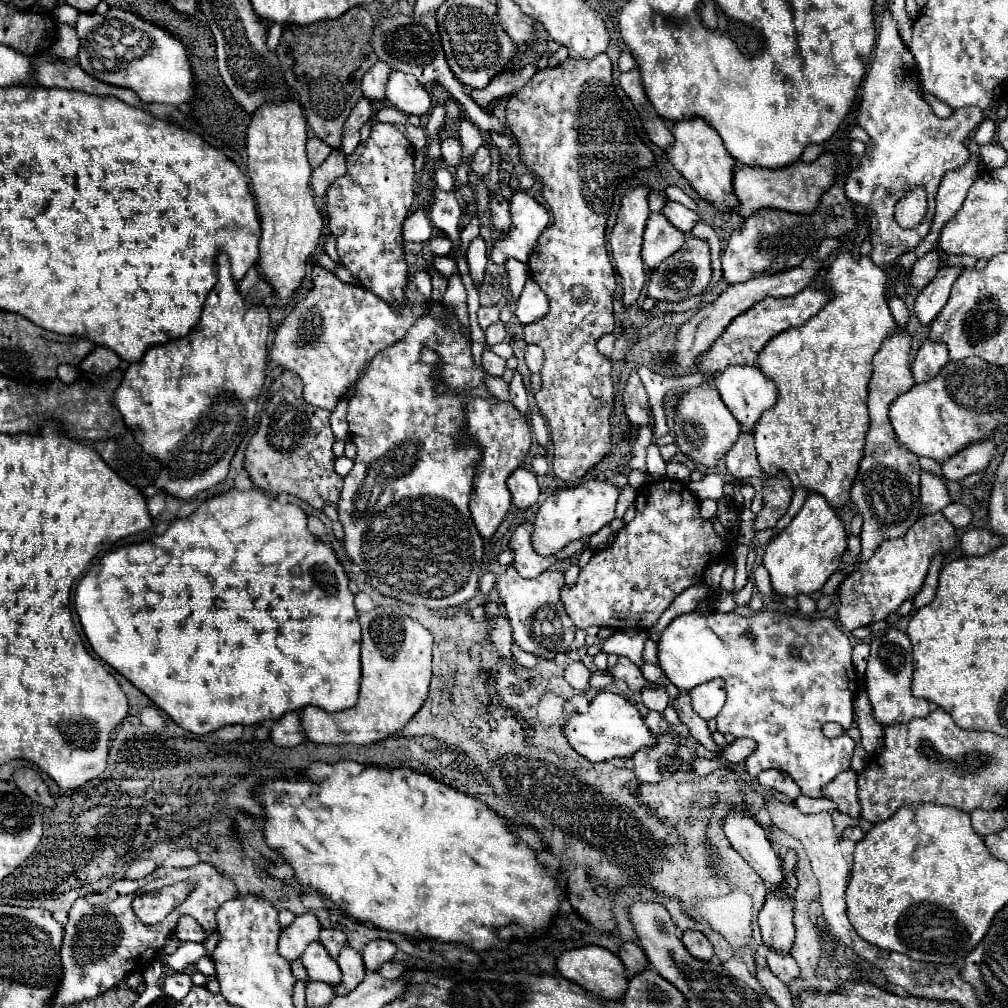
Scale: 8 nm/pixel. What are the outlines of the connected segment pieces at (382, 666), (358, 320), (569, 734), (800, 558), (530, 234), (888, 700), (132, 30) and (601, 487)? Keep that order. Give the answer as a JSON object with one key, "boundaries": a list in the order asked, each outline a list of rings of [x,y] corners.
{"boundaries":[[[[378,606],[360,614],[362,688],[354,708],[328,714],[316,706],[302,710],[304,734],[316,744],[372,744],[400,732],[422,708],[432,676],[432,634],[396,606]]],[[[322,268],[312,272],[312,284],[308,296],[288,312],[276,330],[270,360],[302,378],[308,404],[334,410],[338,400],[356,382],[358,370],[380,350],[400,340],[426,308],[406,304],[400,314],[370,290],[346,284]]],[[[610,692],[596,694],[586,714],[572,714],[568,722],[564,724],[564,736],[568,744],[574,748],[574,752],[584,756],[588,762],[628,758],[634,752],[638,752],[642,746],[654,744],[654,736],[646,728],[636,706],[630,704],[626,698],[618,694],[610,694]]],[[[812,492],[796,518],[774,540],[770,540],[764,552],[764,568],[770,574],[772,590],[776,594],[786,598],[796,598],[798,594],[810,596],[822,590],[826,580],[838,570],[844,552],[846,532],[842,520],[820,494]]],[[[526,192],[514,194],[510,202],[512,230],[494,242],[490,259],[494,264],[502,264],[506,258],[516,258],[526,262],[536,246],[536,240],[544,226],[548,226],[548,212]]],[[[890,628],[886,634],[878,636],[870,644],[870,658],[866,668],[866,694],[872,706],[872,716],[882,724],[906,724],[914,718],[926,718],[930,714],[930,704],[912,696],[910,680],[912,680],[912,646],[904,632]]],[[[110,8],[106,14],[80,14],[76,20],[76,34],[80,38],[78,64],[96,80],[120,88],[130,88],[142,102],[182,104],[194,96],[192,70],[186,58],[186,48],[176,36],[156,28],[132,12]]],[[[588,480],[574,488],[560,488],[552,496],[544,500],[538,508],[534,518],[534,532],[532,532],[532,546],[534,552],[540,556],[552,556],[566,548],[574,540],[586,540],[596,534],[602,526],[614,520],[614,508],[618,502],[620,490],[610,482]]]]}

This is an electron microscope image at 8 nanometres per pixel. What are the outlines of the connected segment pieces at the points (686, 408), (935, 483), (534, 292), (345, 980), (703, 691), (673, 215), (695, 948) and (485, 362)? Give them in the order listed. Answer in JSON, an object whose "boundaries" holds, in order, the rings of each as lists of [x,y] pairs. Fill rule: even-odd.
{"boundaries":[[[[702,384],[694,390],[684,392],[676,400],[674,408],[676,408],[676,416],[674,416],[676,444],[680,452],[684,452],[684,456],[690,456],[696,464],[712,468],[736,444],[740,434],[740,422],[736,422],[736,418],[728,412],[714,384]]],[[[922,472],[920,476],[920,498],[922,498],[922,514],[934,514],[946,508],[952,500],[946,490],[946,482],[942,476]]],[[[528,278],[524,284],[524,290],[516,302],[514,316],[522,326],[526,326],[536,320],[542,320],[546,314],[548,314],[548,298],[540,290],[540,286],[532,278]]],[[[350,946],[342,948],[342,952],[338,956],[338,966],[342,970],[342,980],[334,986],[334,992],[336,992],[336,996],[346,996],[364,980],[366,968],[362,964],[360,952]]],[[[714,680],[708,684],[700,684],[690,692],[692,696],[692,708],[698,712],[704,720],[712,720],[718,716],[726,702],[726,692],[722,680]]],[[[666,202],[666,208],[662,210],[662,214],[680,230],[680,232],[690,232],[696,224],[698,224],[698,214],[694,210],[688,210],[682,204],[676,202]]],[[[688,930],[688,932],[684,932],[684,936],[682,936],[682,944],[684,944],[686,950],[692,952],[692,956],[698,958],[698,960],[710,962],[710,958],[714,956],[712,944],[706,940],[704,934],[700,934],[700,932],[696,932],[696,930]]],[[[488,348],[482,354],[482,366],[484,366],[486,374],[490,374],[490,376],[502,376],[506,370],[506,362]]]]}

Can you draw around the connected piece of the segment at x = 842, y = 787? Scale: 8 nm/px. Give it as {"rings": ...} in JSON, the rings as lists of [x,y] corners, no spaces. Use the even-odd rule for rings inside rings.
{"rings":[[[848,770],[848,772],[842,772],[840,776],[836,776],[836,780],[832,780],[832,784],[828,784],[828,788],[824,788],[824,796],[830,798],[832,802],[836,802],[838,810],[852,818],[860,818],[856,780],[858,780],[858,776],[852,770]]]}

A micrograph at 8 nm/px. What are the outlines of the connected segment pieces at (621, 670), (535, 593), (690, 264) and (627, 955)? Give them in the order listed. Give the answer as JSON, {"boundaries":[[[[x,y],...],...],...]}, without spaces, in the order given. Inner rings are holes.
{"boundaries":[[[[620,656],[616,666],[612,666],[608,670],[616,680],[622,680],[632,692],[640,692],[644,688],[648,688],[648,680],[642,676],[640,668],[636,668],[626,656]]],[[[512,566],[498,576],[496,590],[506,604],[508,620],[512,626],[514,642],[534,656],[552,660],[558,652],[568,652],[574,642],[576,626],[572,624],[570,616],[564,610],[564,604],[560,600],[560,590],[564,588],[564,574],[550,568],[544,574],[540,574],[536,580],[524,580]]],[[[688,236],[684,246],[672,254],[668,260],[664,260],[650,276],[650,282],[648,282],[648,294],[654,298],[654,300],[664,300],[664,302],[682,302],[690,296],[696,296],[696,294],[702,294],[704,288],[708,286],[710,282],[710,276],[712,276],[712,268],[710,268],[710,248],[706,242],[694,238],[694,236]]],[[[626,942],[622,946],[618,958],[622,960],[622,964],[630,972],[630,976],[636,976],[636,974],[640,974],[640,972],[644,972],[648,968],[648,958],[646,958],[644,950],[634,942]]]]}

